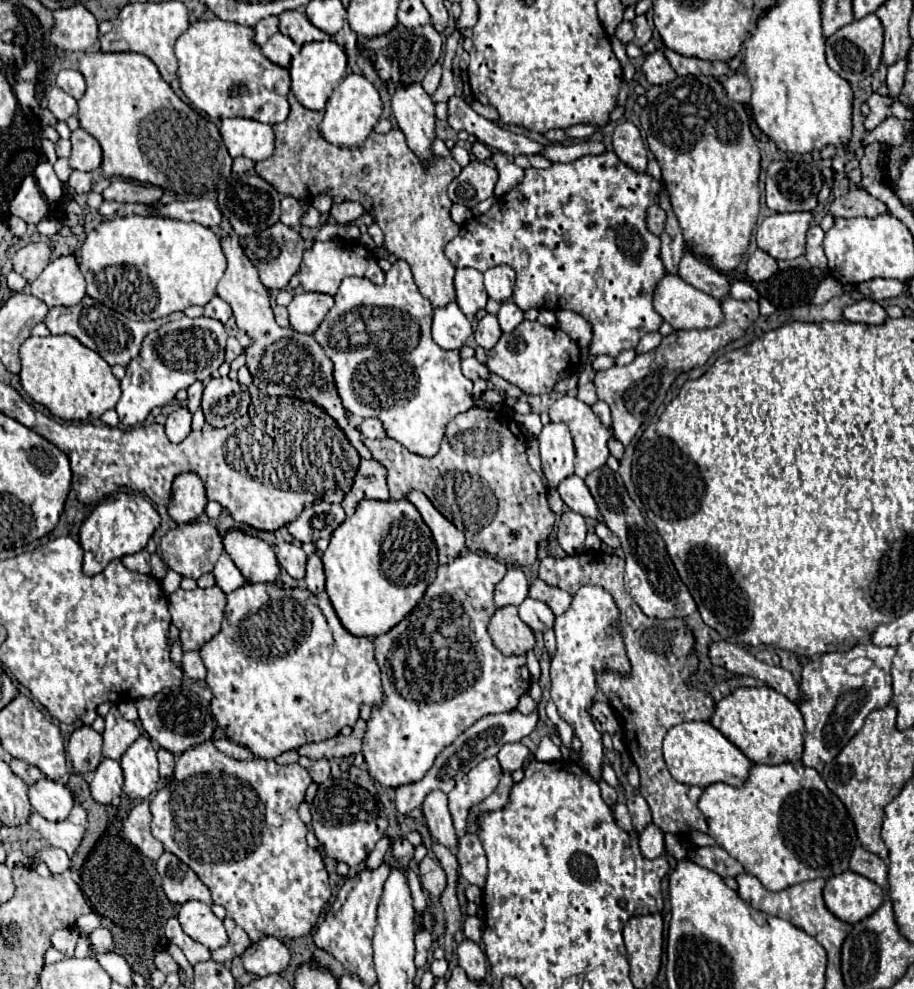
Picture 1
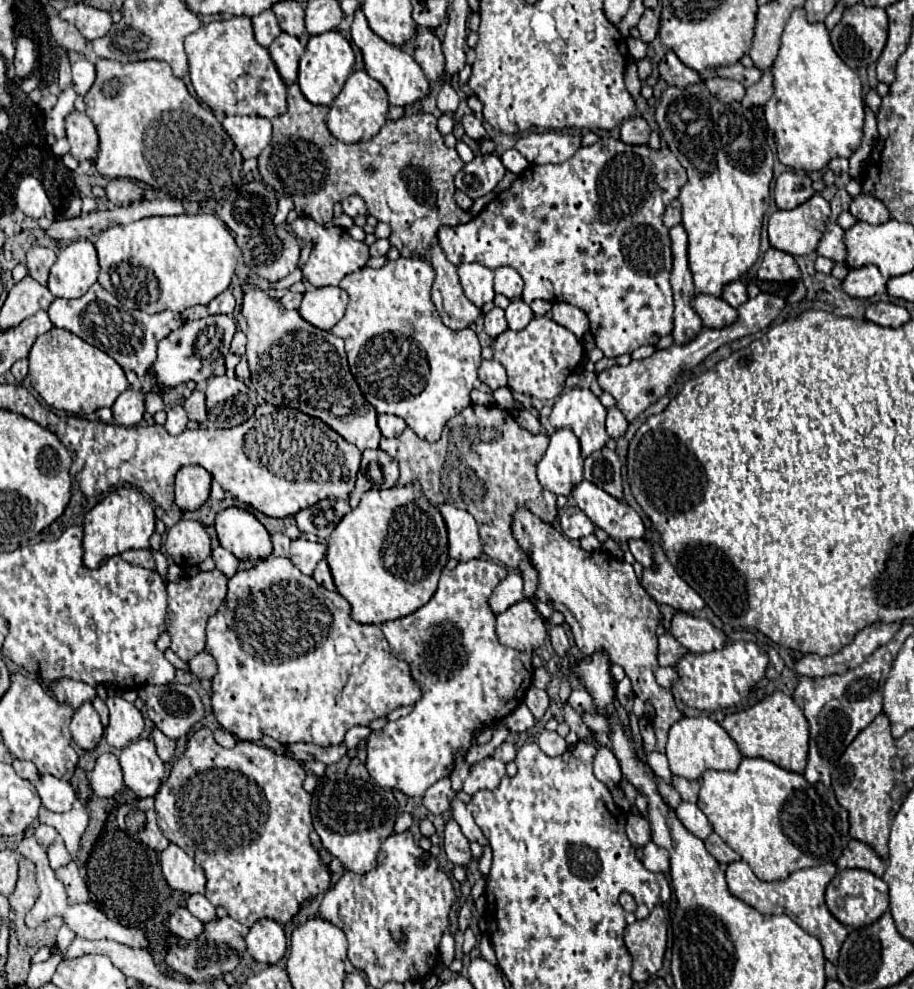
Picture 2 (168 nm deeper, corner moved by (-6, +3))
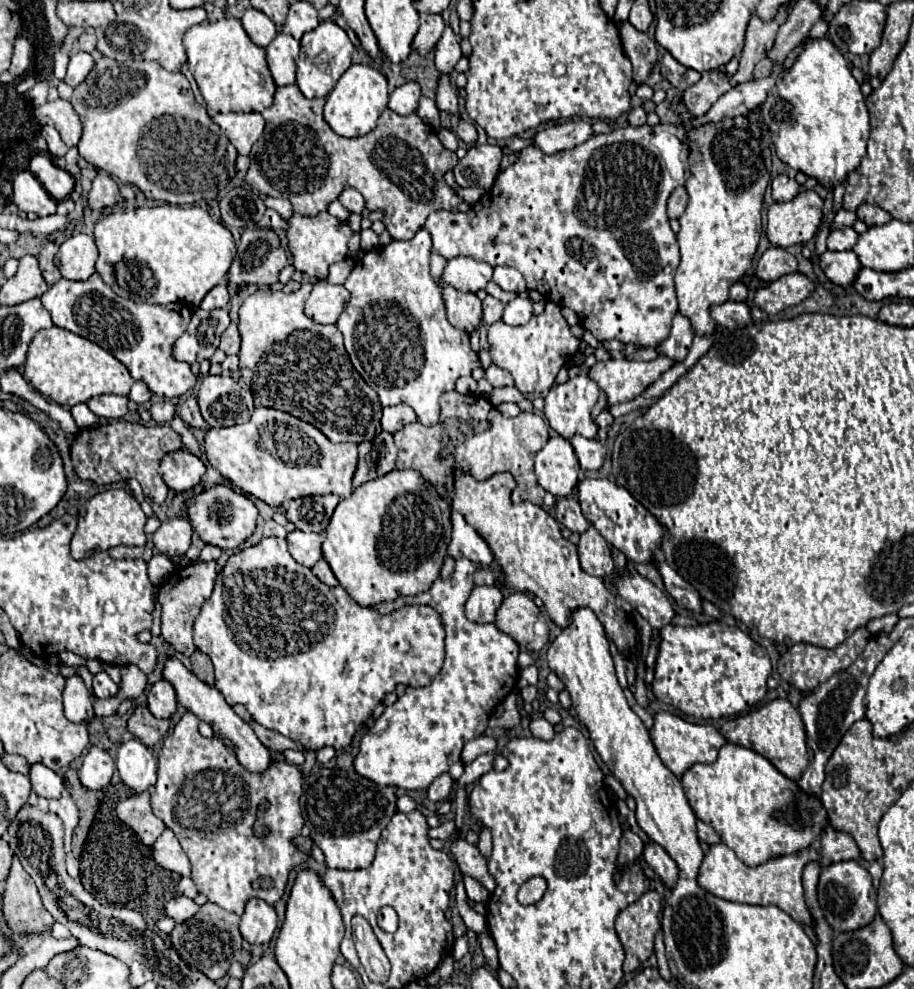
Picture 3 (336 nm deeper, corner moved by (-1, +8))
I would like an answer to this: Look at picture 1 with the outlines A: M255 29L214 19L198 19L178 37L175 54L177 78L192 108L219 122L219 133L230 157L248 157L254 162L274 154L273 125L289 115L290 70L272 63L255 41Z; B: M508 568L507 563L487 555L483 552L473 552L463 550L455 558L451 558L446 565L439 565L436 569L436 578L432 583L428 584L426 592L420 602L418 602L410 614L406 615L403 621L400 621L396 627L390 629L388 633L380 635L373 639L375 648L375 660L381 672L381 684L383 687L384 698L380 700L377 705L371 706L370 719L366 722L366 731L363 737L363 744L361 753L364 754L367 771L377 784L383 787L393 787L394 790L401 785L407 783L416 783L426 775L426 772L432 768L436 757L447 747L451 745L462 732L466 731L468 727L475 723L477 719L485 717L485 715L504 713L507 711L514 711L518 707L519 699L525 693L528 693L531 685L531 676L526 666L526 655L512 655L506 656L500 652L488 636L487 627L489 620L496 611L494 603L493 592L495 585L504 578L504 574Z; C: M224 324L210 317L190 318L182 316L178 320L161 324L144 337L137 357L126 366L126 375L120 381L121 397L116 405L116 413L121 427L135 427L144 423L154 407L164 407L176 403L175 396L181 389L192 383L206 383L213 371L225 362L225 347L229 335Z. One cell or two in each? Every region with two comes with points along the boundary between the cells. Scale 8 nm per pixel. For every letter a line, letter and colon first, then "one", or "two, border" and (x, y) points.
A: two, border (219, 122), (223, 118), (241, 116), (253, 118), (272, 126)
B: one
C: one

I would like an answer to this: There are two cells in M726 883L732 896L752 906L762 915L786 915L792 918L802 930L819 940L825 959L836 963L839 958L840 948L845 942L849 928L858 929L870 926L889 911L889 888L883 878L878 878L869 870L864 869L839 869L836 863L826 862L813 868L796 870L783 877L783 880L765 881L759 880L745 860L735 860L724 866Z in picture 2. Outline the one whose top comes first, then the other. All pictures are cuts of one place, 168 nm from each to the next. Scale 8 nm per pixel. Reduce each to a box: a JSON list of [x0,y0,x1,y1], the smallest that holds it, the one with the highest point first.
[[724,860,849,963],[825,869,889,929]]

